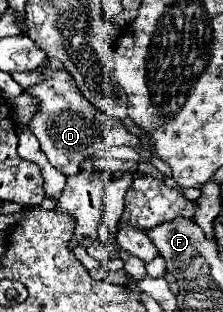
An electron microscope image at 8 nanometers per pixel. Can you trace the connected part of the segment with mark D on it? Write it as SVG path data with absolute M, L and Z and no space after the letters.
M40 65L42 81L38 85L26 87L24 93L38 99L38 111L30 119L30 131L38 137L40 149L48 157L48 161L60 169L64 175L74 175L82 163L82 159L96 155L108 147L128 145L132 149L140 147L140 139L132 135L122 121L98 111L78 89L74 79L64 71L50 71L48 65Z

